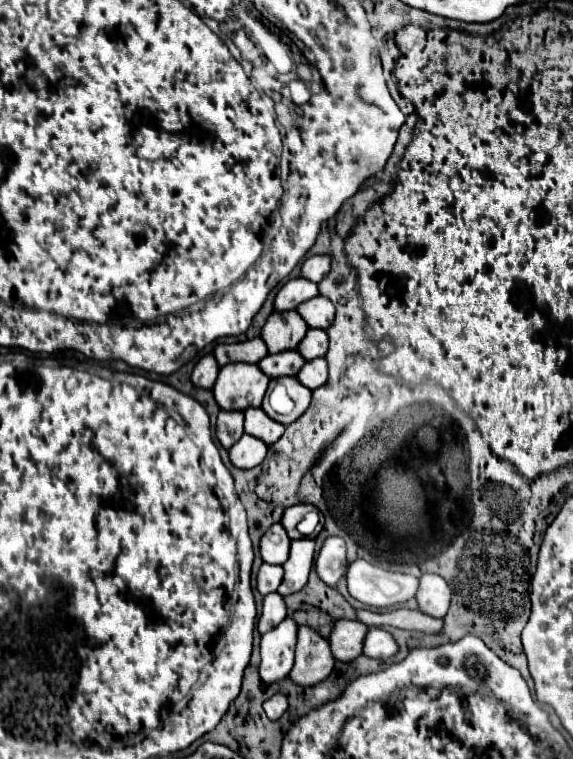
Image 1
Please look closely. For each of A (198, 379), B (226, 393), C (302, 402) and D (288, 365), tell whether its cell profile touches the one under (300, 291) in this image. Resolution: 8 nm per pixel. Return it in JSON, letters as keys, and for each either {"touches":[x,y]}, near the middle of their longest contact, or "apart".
{"A":"apart","B":"apart","C":"apart","D":"apart"}

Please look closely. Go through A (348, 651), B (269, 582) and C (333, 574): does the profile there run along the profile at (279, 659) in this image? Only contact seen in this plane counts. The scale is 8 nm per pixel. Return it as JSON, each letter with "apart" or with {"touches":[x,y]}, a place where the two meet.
{"A":"apart","B":"apart","C":"apart"}

